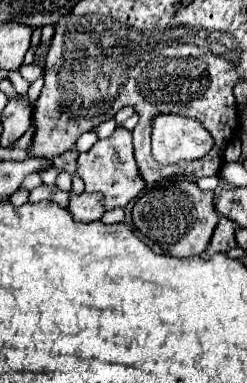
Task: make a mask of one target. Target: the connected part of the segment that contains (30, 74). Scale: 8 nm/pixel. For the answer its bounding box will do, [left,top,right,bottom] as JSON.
[19,64,43,83]

